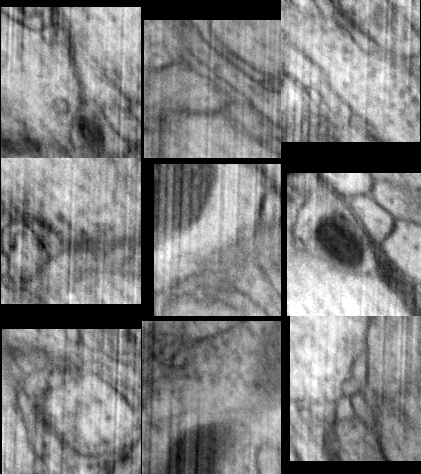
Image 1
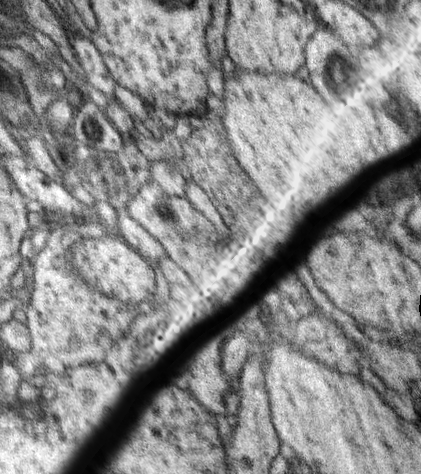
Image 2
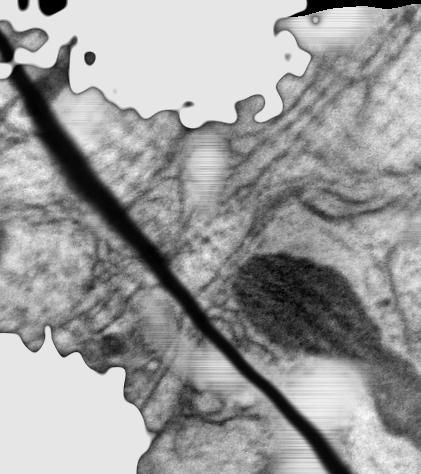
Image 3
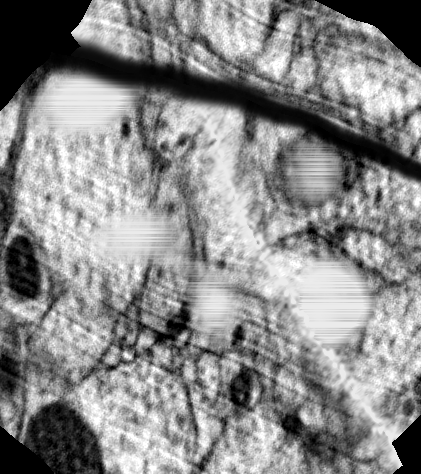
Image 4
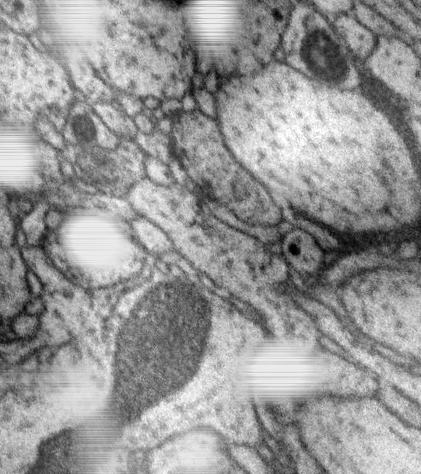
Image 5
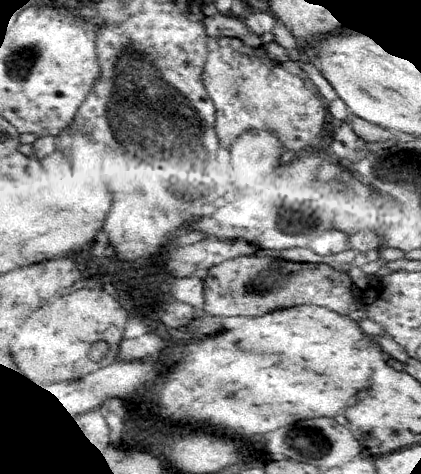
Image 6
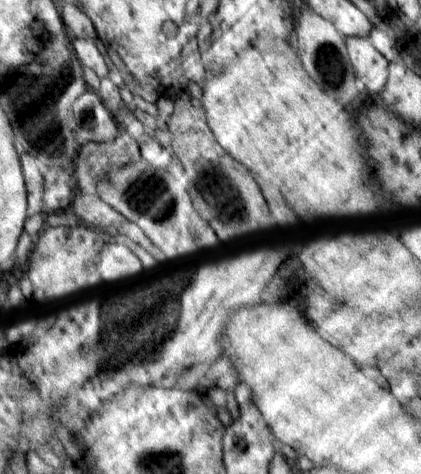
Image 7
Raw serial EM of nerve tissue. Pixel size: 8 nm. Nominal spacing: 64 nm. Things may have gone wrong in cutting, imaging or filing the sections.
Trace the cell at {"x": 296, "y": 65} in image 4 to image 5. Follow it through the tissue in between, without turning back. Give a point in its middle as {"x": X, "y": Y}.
{"x": 173, "y": 357}

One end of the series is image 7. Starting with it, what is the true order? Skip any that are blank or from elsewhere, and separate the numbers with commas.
7, 6, 2, 3, 5, 1, 4

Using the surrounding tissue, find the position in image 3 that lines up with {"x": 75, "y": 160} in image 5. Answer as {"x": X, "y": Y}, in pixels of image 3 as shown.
{"x": 145, "y": 355}

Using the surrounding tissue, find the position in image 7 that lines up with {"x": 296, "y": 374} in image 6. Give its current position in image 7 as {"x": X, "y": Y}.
{"x": 282, "y": 115}

